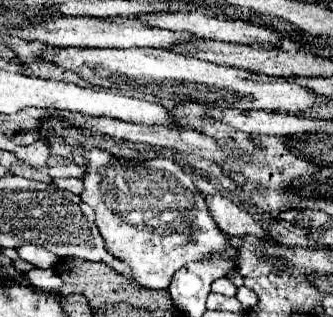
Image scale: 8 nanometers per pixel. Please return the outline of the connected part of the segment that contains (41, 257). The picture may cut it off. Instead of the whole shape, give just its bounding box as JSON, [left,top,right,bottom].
[17,243,59,269]

